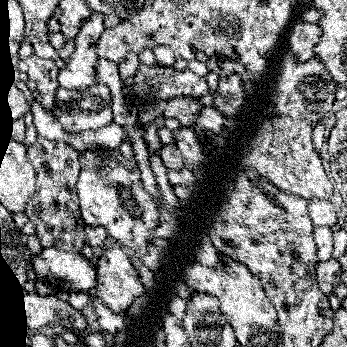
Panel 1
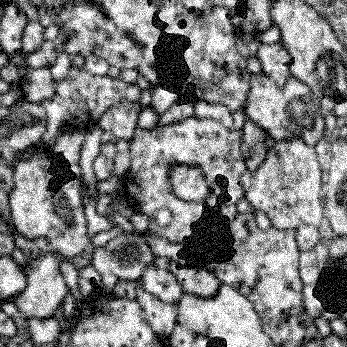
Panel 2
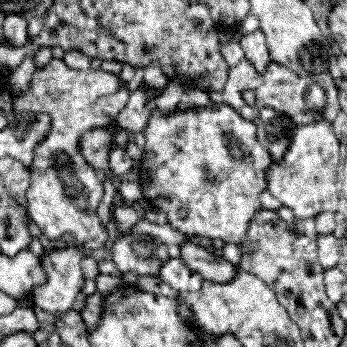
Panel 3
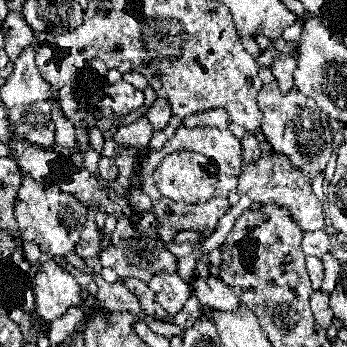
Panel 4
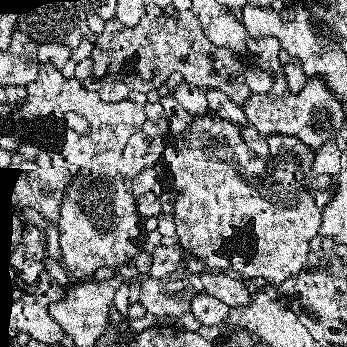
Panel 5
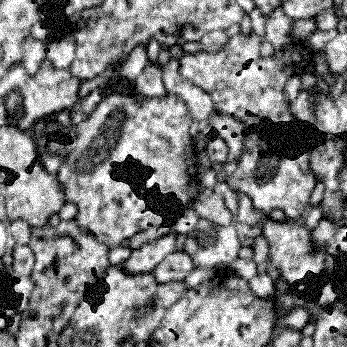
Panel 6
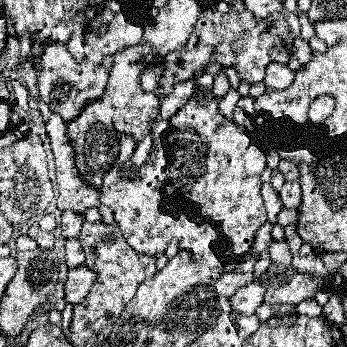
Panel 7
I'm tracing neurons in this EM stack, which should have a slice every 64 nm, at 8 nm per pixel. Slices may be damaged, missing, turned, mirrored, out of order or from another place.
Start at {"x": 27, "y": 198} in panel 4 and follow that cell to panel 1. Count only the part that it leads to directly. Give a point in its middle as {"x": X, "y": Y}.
{"x": 108, "y": 194}

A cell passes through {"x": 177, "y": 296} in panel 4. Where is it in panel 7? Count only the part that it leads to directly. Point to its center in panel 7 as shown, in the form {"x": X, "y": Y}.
{"x": 244, "y": 301}

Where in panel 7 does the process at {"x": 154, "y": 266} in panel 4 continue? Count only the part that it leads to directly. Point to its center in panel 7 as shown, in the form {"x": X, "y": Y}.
{"x": 284, "y": 285}

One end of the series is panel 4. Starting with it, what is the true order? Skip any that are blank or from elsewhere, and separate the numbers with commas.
4, 1, 2, 3, 6, 5, 7

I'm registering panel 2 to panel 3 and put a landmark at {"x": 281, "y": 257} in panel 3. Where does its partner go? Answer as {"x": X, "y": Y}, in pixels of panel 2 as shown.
{"x": 258, "y": 268}

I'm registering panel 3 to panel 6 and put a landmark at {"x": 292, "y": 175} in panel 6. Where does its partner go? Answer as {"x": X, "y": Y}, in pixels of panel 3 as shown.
{"x": 46, "y": 196}

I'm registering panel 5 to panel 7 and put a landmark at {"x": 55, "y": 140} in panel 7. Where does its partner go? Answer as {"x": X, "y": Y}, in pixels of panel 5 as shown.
{"x": 333, "y": 161}

